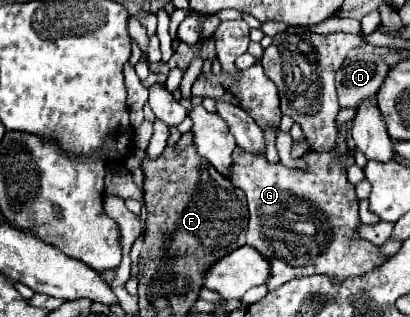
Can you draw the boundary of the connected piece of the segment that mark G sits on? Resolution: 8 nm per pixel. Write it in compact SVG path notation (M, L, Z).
M341 125L339 131L339 145L331 153L319 153L319 151L307 151L303 159L307 161L309 169L289 169L285 165L271 165L265 155L249 153L245 149L233 151L233 177L231 183L235 183L241 191L245 191L247 203L249 203L249 229L247 229L247 245L261 251L271 261L271 279L267 281L269 289L277 289L283 283L295 279L295 277L309 277L309 275L329 275L335 285L345 281L353 275L363 275L367 271L377 269L387 259L379 253L379 247L361 239L357 231L359 215L355 213L355 187L347 181L343 165L339 165L339 159L347 151L347 125Z

